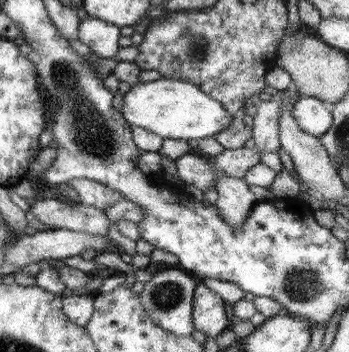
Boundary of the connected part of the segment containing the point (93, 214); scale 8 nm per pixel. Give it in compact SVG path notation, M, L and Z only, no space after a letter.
M54 197L36 201L29 210L36 216L37 222L41 221L46 226L52 226L53 229L60 228L90 235L107 235L108 227L112 225L103 209L96 209L87 203L58 201Z

